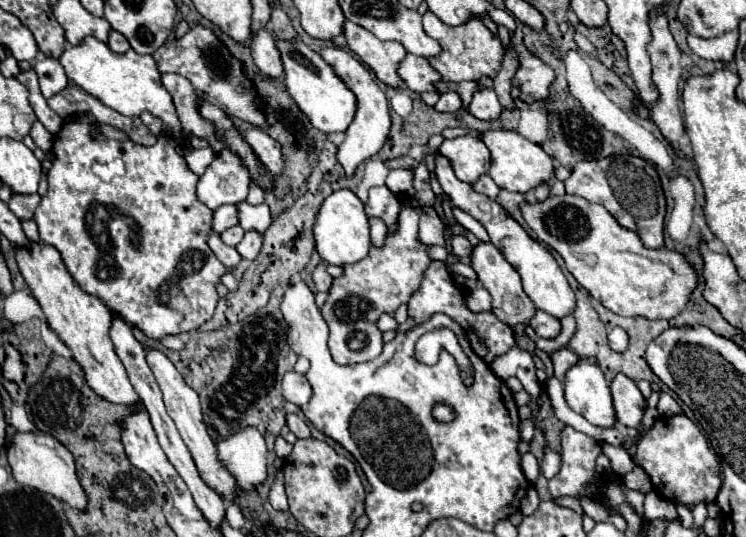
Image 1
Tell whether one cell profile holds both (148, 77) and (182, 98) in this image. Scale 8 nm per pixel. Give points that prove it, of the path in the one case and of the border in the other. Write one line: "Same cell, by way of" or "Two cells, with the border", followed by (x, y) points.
Two cells, with the border (162, 73), (161, 84), (172, 96), (180, 129), (185, 138)

